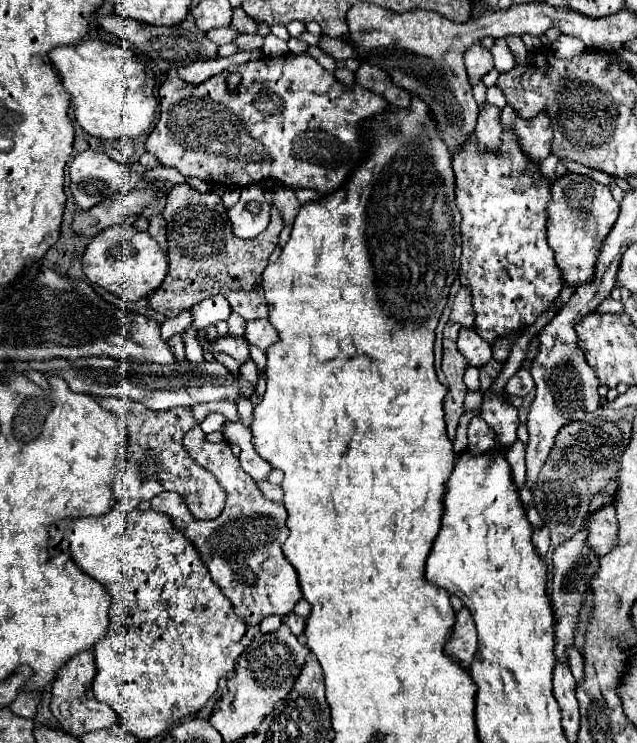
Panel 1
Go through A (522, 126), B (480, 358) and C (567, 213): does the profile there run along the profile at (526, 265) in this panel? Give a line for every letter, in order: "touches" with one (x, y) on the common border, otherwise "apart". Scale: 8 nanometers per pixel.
A: touches (521, 154)
B: touches (480, 335)
C: touches (547, 239)

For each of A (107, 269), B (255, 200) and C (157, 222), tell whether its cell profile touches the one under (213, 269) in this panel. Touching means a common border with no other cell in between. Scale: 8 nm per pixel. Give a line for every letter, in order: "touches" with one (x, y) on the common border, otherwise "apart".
A: touches (164, 276)
B: touches (230, 226)
C: touches (165, 230)

